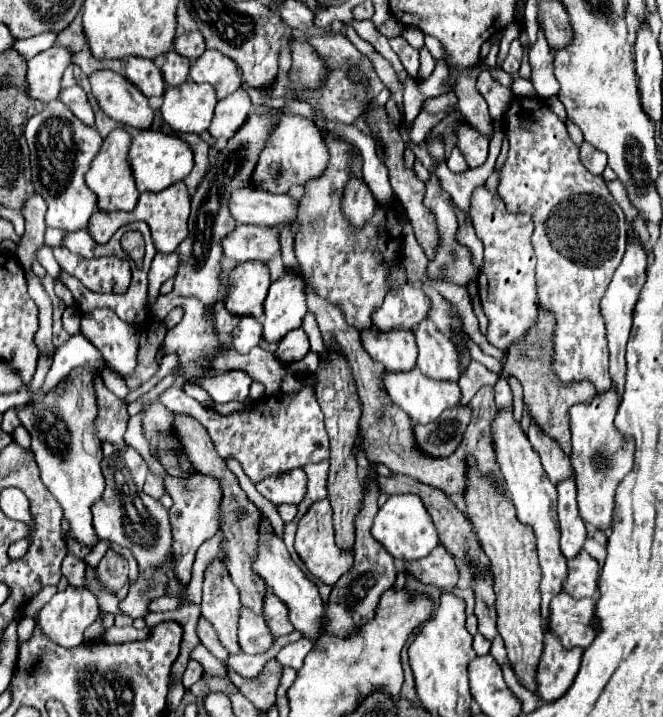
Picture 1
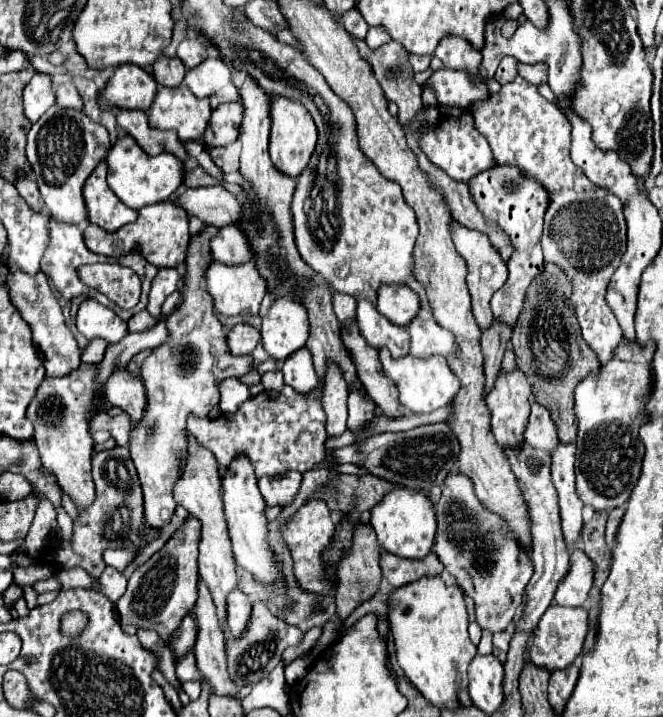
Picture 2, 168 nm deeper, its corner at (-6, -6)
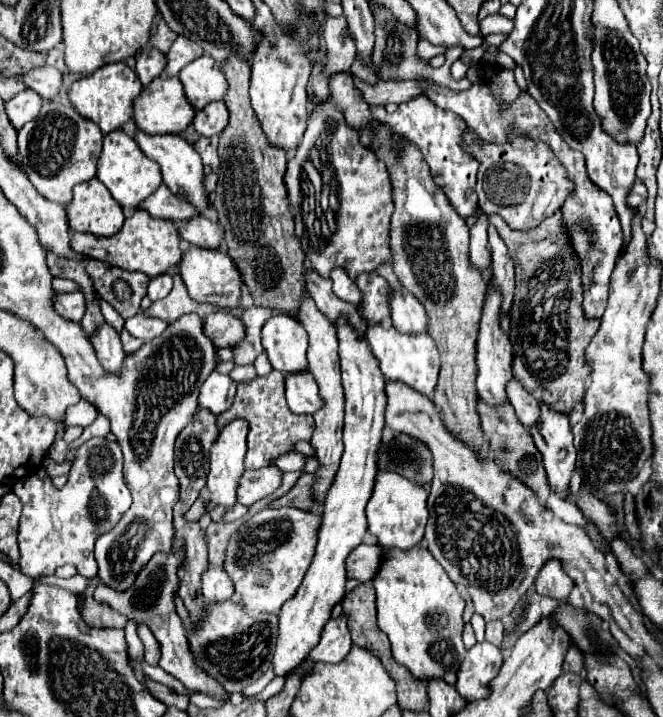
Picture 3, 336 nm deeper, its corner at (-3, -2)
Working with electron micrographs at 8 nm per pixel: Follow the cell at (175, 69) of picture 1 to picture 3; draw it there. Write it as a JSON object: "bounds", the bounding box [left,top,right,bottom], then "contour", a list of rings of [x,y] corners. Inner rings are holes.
{"bounds":[136,48,166,86],"contour":[[[146,48],[140,54],[136,54],[136,74],[144,86],[148,86],[154,78],[162,76],[166,64],[166,54],[162,54],[156,48]]]}

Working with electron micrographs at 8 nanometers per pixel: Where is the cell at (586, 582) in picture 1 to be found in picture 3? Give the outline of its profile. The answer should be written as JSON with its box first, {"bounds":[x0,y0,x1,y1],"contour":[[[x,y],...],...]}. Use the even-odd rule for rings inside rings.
{"bounds":[536,558,574,600],"contour":[[[556,558],[548,560],[540,570],[540,574],[536,576],[536,592],[540,596],[566,600],[572,588],[574,588],[574,580],[564,572],[562,564]]]}

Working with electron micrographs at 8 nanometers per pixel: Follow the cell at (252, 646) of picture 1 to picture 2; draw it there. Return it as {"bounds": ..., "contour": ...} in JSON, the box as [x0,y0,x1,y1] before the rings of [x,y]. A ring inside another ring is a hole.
{"bounds":[227,588,251,636],"contour":[[[235,588],[231,594],[227,594],[227,630],[239,636],[247,628],[249,616],[251,616],[251,600],[247,594]]]}

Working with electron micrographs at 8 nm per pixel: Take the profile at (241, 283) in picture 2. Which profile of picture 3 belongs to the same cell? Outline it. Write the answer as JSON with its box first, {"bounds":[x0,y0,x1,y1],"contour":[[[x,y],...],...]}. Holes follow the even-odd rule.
{"bounds":[180,246,242,310],"contour":[[[192,246],[188,252],[184,252],[180,262],[180,276],[188,288],[188,294],[198,302],[208,302],[226,310],[240,306],[242,296],[242,274],[238,266],[232,262],[232,258],[226,252],[220,250],[204,250]]]}

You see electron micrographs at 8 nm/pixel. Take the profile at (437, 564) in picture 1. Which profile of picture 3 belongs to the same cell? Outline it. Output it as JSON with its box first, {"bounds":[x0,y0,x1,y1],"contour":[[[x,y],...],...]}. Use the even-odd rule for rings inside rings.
{"bounds":[346,544,386,582],"contour":[[[360,544],[352,550],[352,554],[346,560],[348,578],[356,578],[360,582],[372,582],[376,572],[380,570],[380,564],[384,562],[386,550],[378,544]]]}

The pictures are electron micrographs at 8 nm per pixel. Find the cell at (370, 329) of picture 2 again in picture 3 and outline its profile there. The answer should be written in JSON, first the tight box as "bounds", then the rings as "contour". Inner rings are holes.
{"bounds":[330,268,364,306],"contour":[[[340,268],[332,270],[330,278],[332,278],[332,290],[334,290],[334,294],[336,294],[338,298],[342,298],[342,300],[346,300],[346,302],[352,302],[352,304],[356,304],[356,306],[362,304],[362,300],[364,300],[364,298],[362,298],[362,292],[360,292],[358,286],[348,278],[348,274],[346,274],[344,270],[340,270]]]}

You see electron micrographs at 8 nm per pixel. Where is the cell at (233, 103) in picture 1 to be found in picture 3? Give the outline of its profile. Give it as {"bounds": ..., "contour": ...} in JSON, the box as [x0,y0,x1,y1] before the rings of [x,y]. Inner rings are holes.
{"bounds":[192,100,230,136],"contour":[[[220,100],[220,102],[212,102],[204,106],[202,110],[198,110],[192,126],[198,130],[200,136],[216,136],[228,126],[228,122],[230,118],[228,118],[226,104]]]}

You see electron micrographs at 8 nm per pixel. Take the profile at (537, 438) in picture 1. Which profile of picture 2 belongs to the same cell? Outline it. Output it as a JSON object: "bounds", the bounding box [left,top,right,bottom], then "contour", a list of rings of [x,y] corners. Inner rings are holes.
{"bounds":[525,402,559,452],"contour":[[[531,402],[531,414],[529,414],[529,420],[527,420],[525,440],[531,446],[543,448],[547,452],[553,452],[553,448],[559,442],[555,424],[553,424],[553,420],[549,416],[549,410],[545,406],[537,404],[537,402]]]}

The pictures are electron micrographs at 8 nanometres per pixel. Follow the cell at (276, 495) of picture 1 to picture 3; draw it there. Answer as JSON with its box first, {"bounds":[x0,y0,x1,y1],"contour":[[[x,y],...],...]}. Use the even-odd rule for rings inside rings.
{"bounds":[240,466,282,504],"contour":[[[266,466],[260,470],[246,470],[244,478],[240,480],[240,504],[254,504],[266,496],[270,496],[274,490],[282,484],[282,470],[276,466]]]}

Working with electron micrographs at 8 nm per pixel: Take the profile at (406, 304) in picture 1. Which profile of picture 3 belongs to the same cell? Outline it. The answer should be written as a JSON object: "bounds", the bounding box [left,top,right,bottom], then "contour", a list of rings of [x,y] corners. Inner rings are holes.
{"bounds":[356,272,392,322],"contour":[[[376,272],[360,274],[356,278],[356,286],[364,292],[364,306],[358,310],[362,312],[362,316],[366,320],[382,322],[384,318],[390,316],[392,288],[382,276],[378,276]]]}

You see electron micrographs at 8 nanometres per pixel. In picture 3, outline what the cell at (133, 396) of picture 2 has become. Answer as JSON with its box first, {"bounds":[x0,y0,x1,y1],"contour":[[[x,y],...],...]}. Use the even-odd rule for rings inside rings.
{"bounds":[90,324,126,374],"contour":[[[104,324],[92,338],[90,338],[96,354],[98,354],[98,360],[102,364],[102,368],[108,372],[108,374],[120,374],[122,370],[122,362],[126,358],[124,354],[124,348],[122,348],[122,342],[120,342],[120,334]]]}

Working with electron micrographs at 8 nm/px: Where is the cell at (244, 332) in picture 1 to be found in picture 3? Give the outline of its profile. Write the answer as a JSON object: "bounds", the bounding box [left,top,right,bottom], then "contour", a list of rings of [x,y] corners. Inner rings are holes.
{"bounds":[204,312,246,348],"contour":[[[216,312],[204,320],[204,334],[216,348],[234,348],[244,340],[246,326],[240,318],[228,312]]]}

